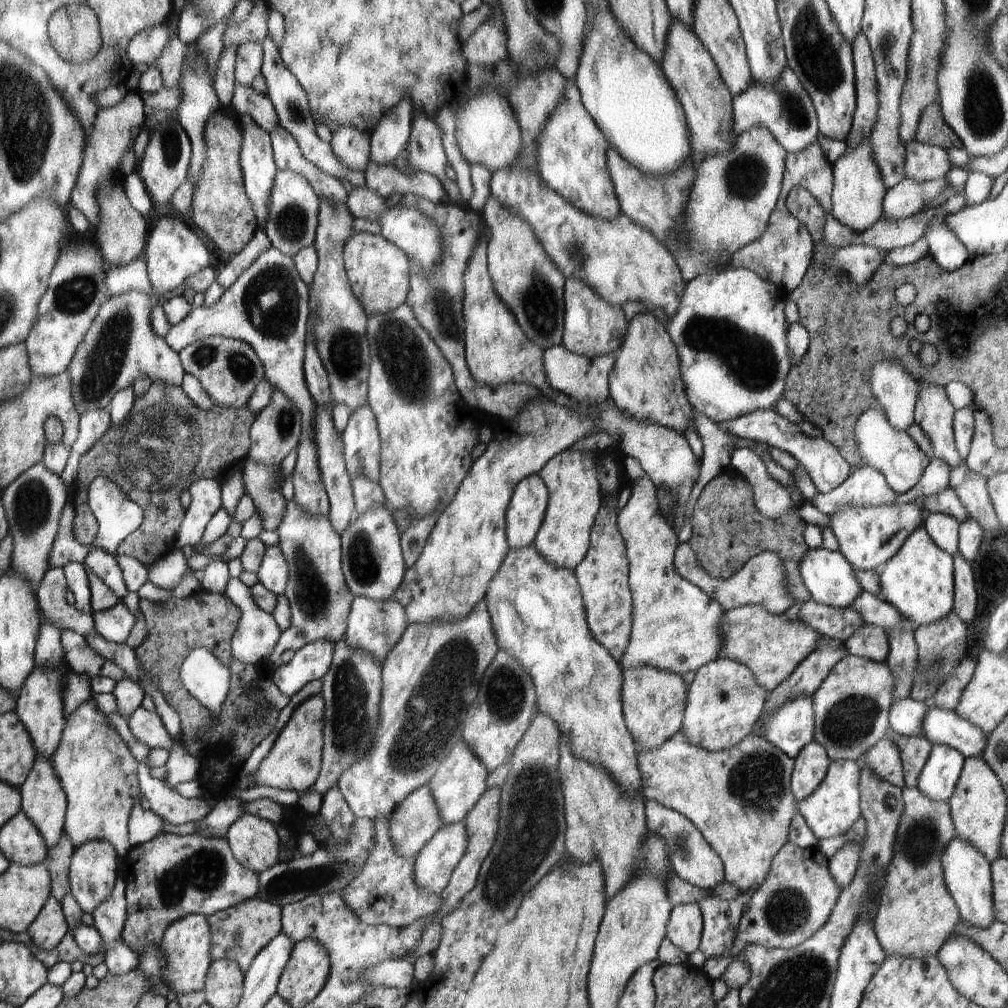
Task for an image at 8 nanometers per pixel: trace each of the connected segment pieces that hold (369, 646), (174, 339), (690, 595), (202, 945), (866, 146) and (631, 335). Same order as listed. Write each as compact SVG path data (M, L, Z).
M354 596L347 622L347 631L343 638L346 638L346 642L352 648L358 648L383 663L388 652L394 648L394 644L398 644L398 640L402 638L408 625L406 624L406 612L397 600L388 599L378 602L378 600L370 600L366 596Z
M271 246L270 250L262 252L238 276L238 280L224 291L214 306L206 308L201 305L192 309L180 324L171 326L170 332L163 339L177 353L196 340L208 336L234 338L252 347L264 367L265 379L272 384L274 390L282 392L300 412L301 432L295 452L297 458L293 471L292 500L294 504L298 504L298 508L302 508L302 512L310 516L328 516L330 503L322 482L318 452L314 444L316 404L308 392L303 371L310 314L308 292L309 286L302 282L292 257Z
M648 476L627 481L616 526L627 548L632 592L630 638L623 658L617 661L619 667L630 670L650 666L682 676L686 672L697 672L705 664L718 659L722 650L718 628L725 610L676 572L677 533L666 522L656 498L656 488Z
M191 914L170 924L166 929L159 945L166 958L166 970L162 974L162 980L170 990L174 990L174 994L192 994L204 990L206 974L213 961L210 956L210 940L212 936L208 917L203 914Z
M864 140L856 148L846 148L840 157L833 162L833 191L831 192L832 208L830 214L844 226L856 232L872 228L884 214L882 200L886 196L886 186L874 164L870 152L870 140Z
M653 310L638 313L628 323L628 332L620 348L614 352L614 368L610 372L609 398L620 412L638 420L661 424L678 434L694 429L694 411L682 382L678 350L666 326L654 316Z

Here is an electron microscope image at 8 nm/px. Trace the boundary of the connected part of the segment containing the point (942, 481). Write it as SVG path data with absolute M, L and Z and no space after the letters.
M932 459L922 474L922 478L918 480L918 484L910 492L896 496L894 504L904 506L914 500L944 492L946 488L950 488L950 484L948 484L950 470L950 466L944 460Z

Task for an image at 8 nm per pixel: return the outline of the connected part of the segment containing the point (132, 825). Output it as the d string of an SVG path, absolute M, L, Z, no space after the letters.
M136 800L136 804L132 806L130 818L128 818L128 842L131 847L135 847L149 840L154 836L162 835L164 832L165 820L152 813L150 810L145 811Z

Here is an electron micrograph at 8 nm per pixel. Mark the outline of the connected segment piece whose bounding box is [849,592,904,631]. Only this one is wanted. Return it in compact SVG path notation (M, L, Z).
M862 592L850 604L850 610L862 616L865 625L874 625L882 630L890 630L904 620L903 614L891 604L872 596L869 592Z

